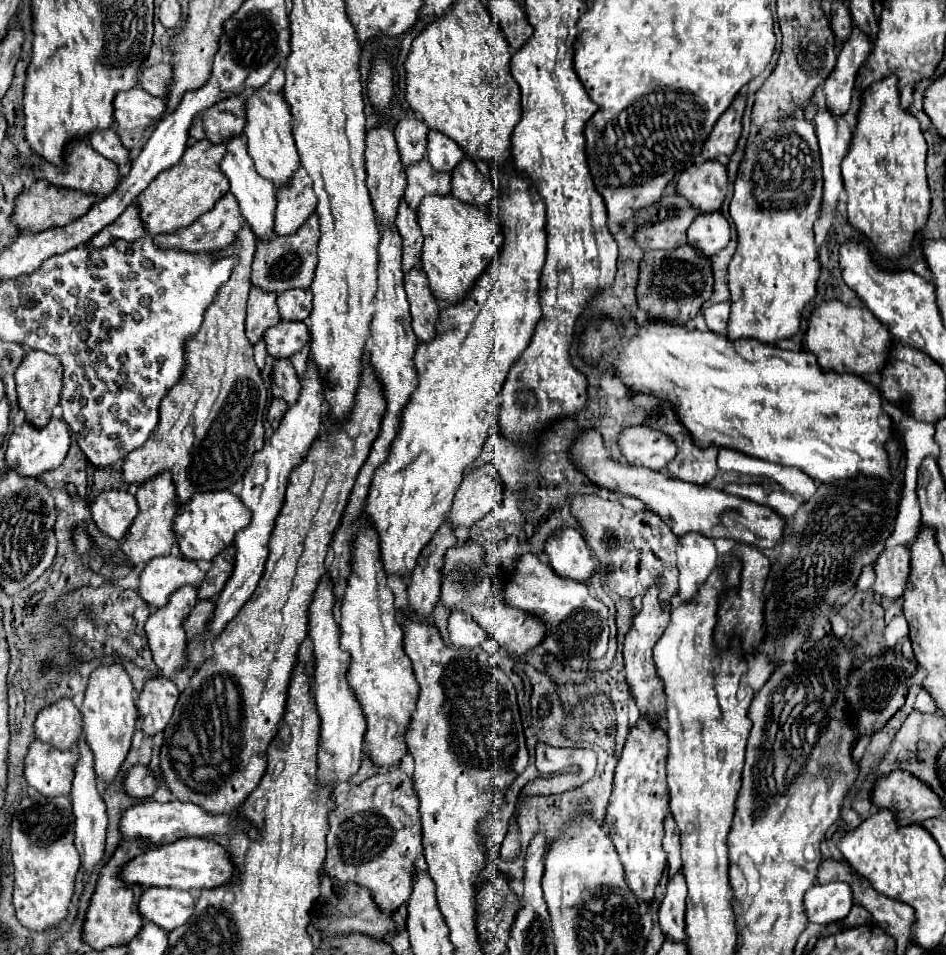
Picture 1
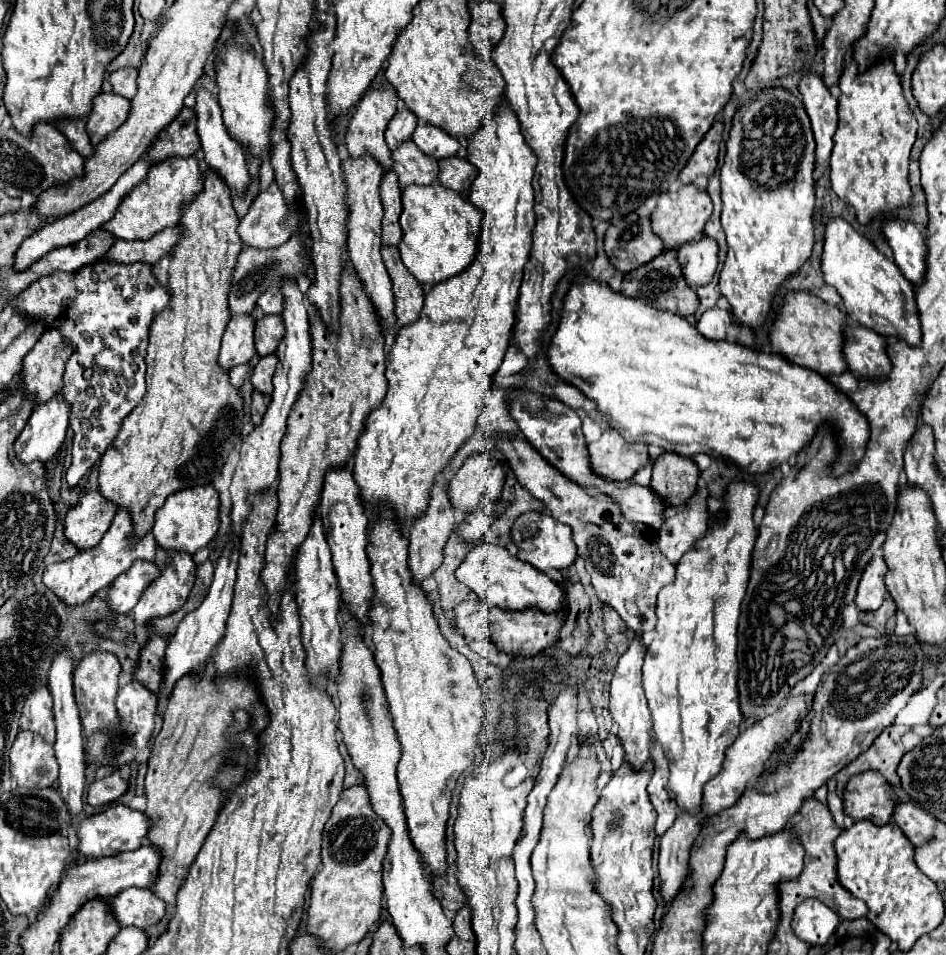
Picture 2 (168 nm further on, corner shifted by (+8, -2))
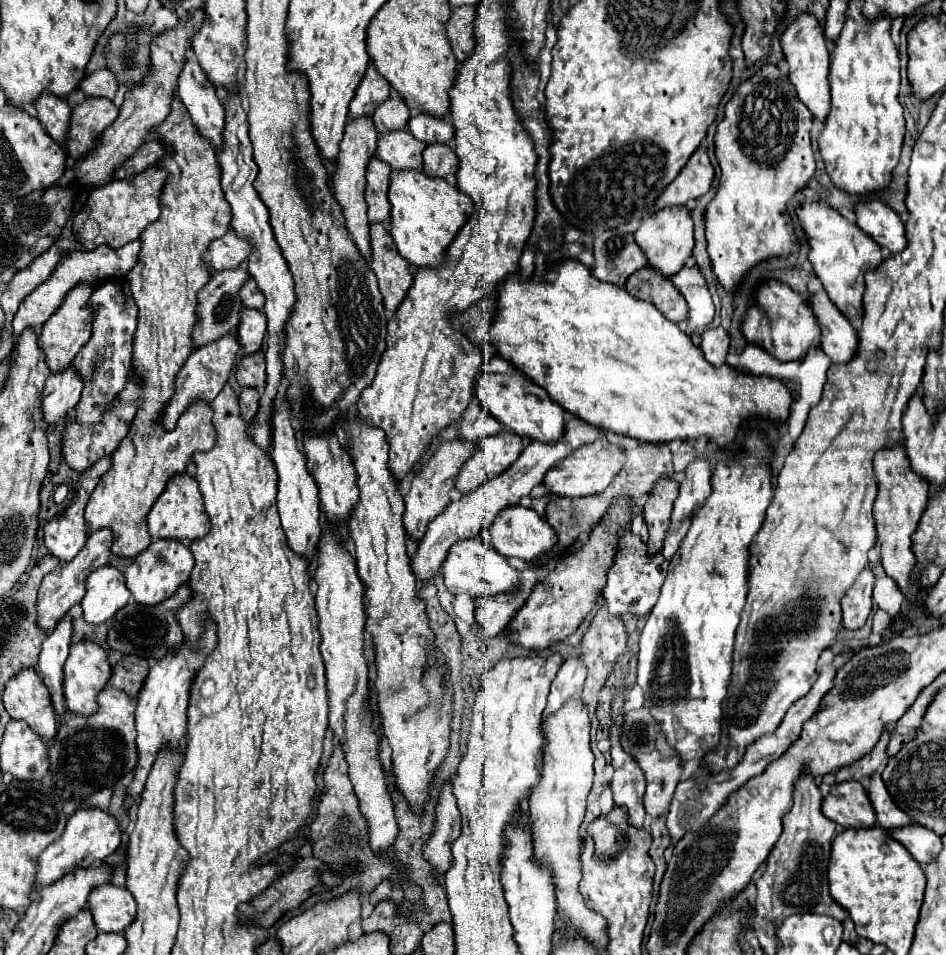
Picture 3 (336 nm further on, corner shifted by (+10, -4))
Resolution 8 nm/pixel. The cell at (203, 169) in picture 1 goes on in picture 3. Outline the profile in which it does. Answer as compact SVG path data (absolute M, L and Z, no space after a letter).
M149 167L141 173L137 173L137 177L123 179L123 181L111 181L103 187L97 187L91 191L89 199L87 199L87 215L93 217L101 229L101 235L95 239L95 243L85 245L87 249L93 249L95 245L109 245L113 249L125 245L127 241L135 241L141 231L157 221L159 217L159 195L163 189L163 183L167 181L167 173L157 169L157 167Z

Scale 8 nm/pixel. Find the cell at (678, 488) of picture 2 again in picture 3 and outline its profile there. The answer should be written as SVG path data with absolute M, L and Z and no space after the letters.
M663 479L657 483L657 487L653 489L651 497L649 497L649 505L643 507L643 519L649 527L649 553L661 553L661 545L665 543L665 529L669 529L669 517L671 517L671 509L673 509L673 501L677 499L677 489L679 483L675 479Z

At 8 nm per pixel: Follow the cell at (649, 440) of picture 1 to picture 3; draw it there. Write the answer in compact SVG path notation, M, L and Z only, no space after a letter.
M607 437L597 439L591 445L583 445L575 449L565 461L557 461L549 473L545 473L545 481L541 483L551 495L561 495L561 497L585 497L585 495L595 495L601 493L617 475L621 465L625 463L625 453L621 447L613 445L607 441Z

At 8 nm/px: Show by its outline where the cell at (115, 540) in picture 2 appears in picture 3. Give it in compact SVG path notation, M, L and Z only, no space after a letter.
M101 529L101 531L95 531L87 537L87 543L85 547L75 555L73 561L65 563L61 569L49 573L41 587L39 587L39 597L37 597L37 625L43 629L43 631L49 631L57 625L57 621L73 607L77 605L83 595L85 595L85 579L87 575L97 569L97 567L103 567L107 565L107 561L111 559L111 541L113 541L113 535L109 529Z

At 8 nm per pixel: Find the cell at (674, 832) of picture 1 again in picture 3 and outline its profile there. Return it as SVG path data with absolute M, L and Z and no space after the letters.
M641 707L637 711L625 713L623 725L621 725L621 747L629 755L633 755L633 759L637 761L637 765L645 773L647 789L645 789L645 795L643 795L643 803L645 803L647 815L659 817L659 815L667 813L667 809L671 805L671 799L673 799L673 793L675 793L675 787L681 781L683 765L681 765L681 759L677 757L677 753L673 753L673 749L669 749L667 737L661 733L661 727L657 725L657 721L649 713L649 709Z

